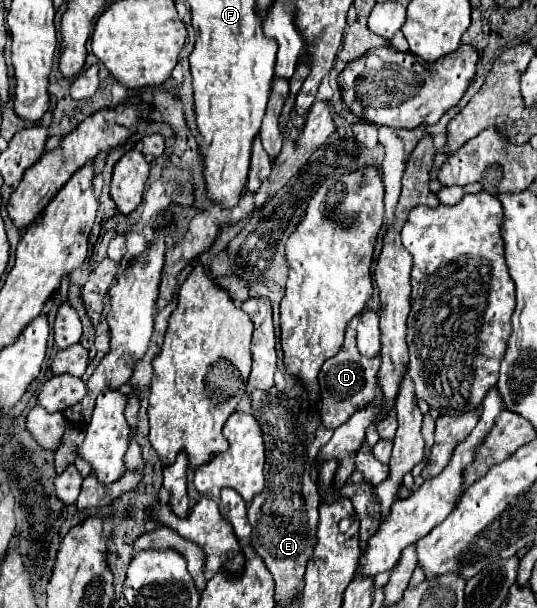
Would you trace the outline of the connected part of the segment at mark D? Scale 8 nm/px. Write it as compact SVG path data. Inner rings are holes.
M347 327L343 348L329 358L319 372L319 392L321 392L321 420L325 428L339 428L351 418L357 410L367 406L371 400L379 398L377 370L379 358L365 358L359 354L356 346L356 331Z

